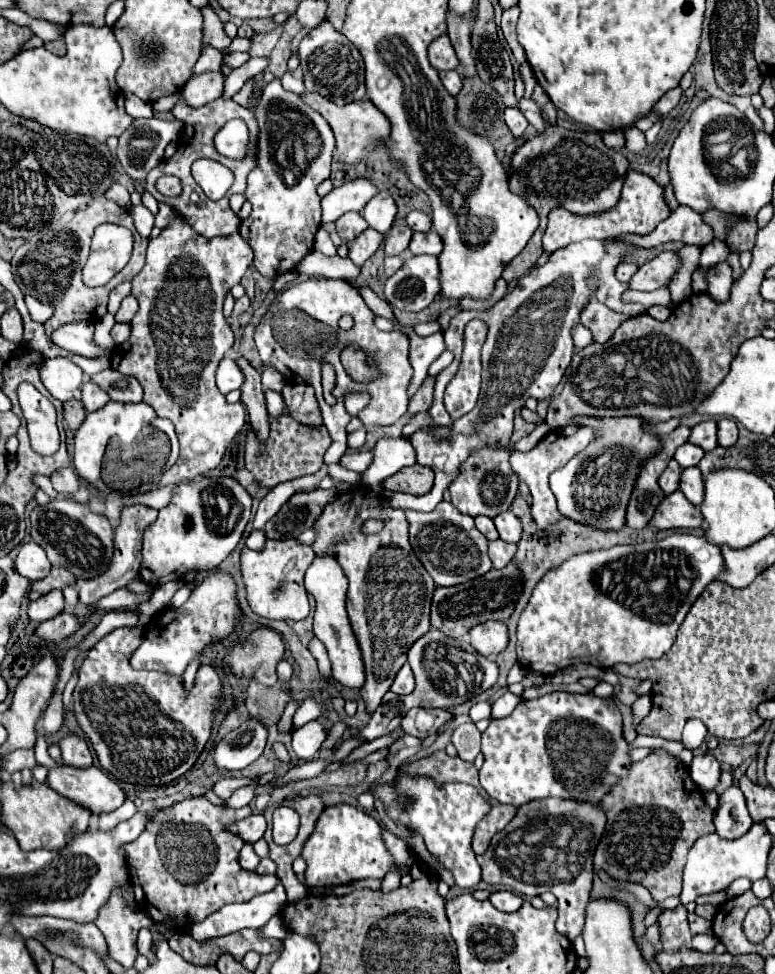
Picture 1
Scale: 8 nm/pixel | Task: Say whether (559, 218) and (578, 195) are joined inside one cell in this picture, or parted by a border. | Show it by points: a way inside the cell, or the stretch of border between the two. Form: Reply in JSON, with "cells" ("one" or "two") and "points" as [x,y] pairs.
{"cells":"two","points":[[543,253],[542,238],[546,231],[548,214],[556,206],[562,205],[567,211],[576,214],[595,214],[608,211],[619,201],[627,171]]}

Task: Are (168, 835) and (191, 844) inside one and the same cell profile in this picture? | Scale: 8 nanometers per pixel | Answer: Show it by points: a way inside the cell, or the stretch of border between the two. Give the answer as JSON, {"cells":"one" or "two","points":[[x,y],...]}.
{"cells":"one","points":[[179,843]]}

